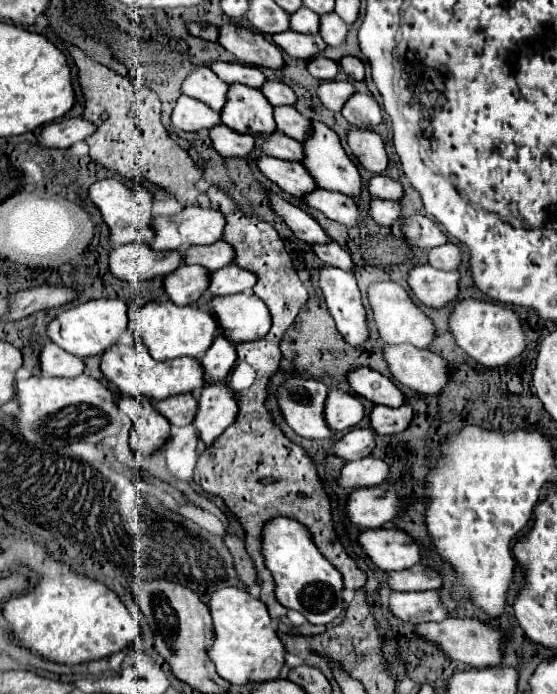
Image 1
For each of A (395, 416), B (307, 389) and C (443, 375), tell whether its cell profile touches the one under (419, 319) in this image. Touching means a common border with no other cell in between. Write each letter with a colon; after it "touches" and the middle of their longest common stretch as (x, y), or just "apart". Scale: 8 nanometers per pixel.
A: apart
B: apart
C: touches (407, 343)

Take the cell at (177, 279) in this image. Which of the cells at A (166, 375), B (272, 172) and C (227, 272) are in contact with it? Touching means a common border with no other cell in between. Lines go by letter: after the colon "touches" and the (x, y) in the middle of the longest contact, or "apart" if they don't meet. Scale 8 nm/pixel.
A: apart
B: apart
C: touches (208, 281)

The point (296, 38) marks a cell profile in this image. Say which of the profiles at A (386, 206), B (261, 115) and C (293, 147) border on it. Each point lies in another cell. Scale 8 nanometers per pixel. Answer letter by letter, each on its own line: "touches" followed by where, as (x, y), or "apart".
A: apart
B: apart
C: apart

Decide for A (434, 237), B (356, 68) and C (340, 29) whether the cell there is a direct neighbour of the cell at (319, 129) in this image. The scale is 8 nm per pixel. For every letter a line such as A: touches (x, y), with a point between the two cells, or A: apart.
A: apart
B: apart
C: apart

